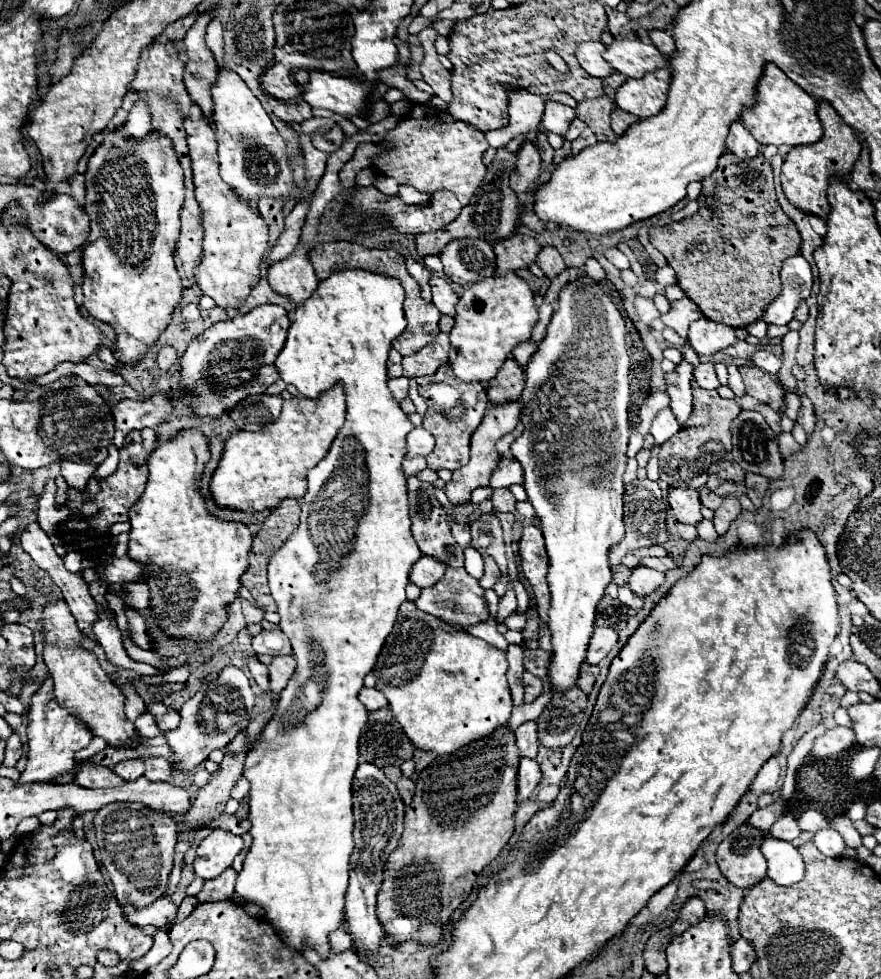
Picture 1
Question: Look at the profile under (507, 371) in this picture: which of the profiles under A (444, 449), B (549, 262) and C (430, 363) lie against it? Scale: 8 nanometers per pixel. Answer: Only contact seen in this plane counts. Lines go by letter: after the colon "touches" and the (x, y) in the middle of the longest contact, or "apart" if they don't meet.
A: touches (486, 393)
B: apart
C: apart

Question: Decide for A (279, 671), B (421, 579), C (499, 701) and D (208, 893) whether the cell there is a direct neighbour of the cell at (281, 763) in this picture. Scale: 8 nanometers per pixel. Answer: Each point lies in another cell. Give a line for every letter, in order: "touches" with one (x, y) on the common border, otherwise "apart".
A: touches (291, 675)
B: touches (412, 566)
C: touches (387, 636)
D: touches (235, 883)

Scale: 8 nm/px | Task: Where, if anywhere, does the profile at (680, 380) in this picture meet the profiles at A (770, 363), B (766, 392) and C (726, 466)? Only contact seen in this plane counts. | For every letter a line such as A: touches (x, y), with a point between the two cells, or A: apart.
A: apart
B: apart
C: touches (692, 405)

